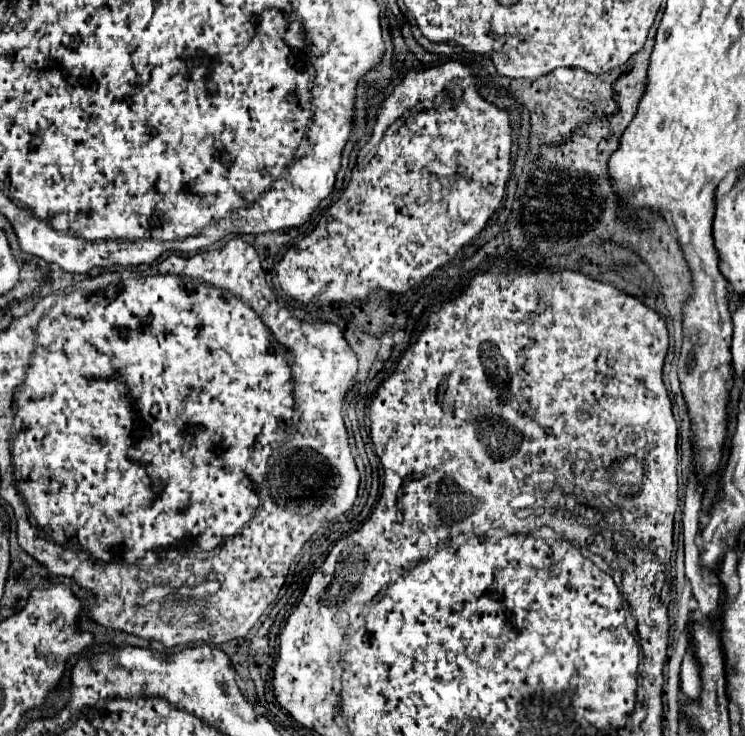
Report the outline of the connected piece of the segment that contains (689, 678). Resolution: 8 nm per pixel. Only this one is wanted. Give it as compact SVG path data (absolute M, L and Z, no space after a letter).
M686 654L684 662L682 662L682 670L680 670L680 690L688 696L688 698L698 698L700 690L702 690L702 682L700 682L700 668L696 666L696 660Z

